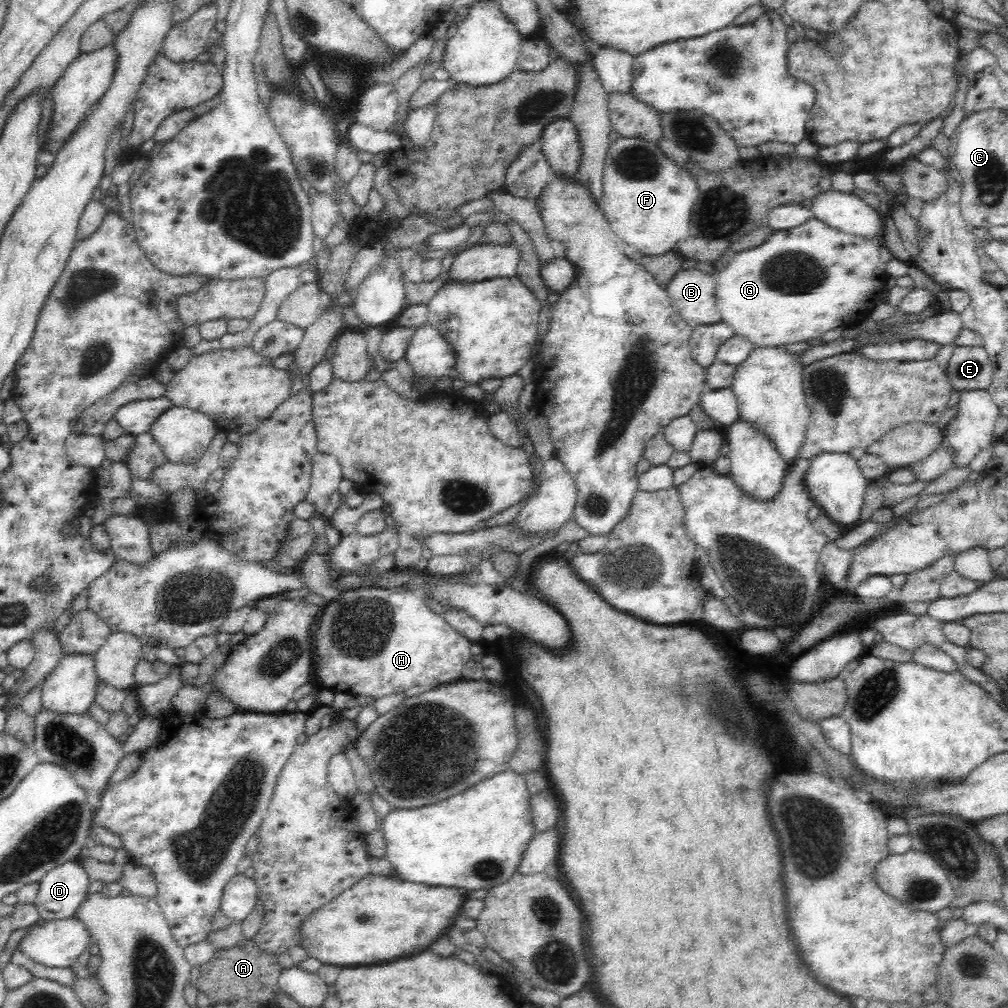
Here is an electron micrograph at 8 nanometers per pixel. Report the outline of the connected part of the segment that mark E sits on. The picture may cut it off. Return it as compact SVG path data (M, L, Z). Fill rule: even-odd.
M956 346L945 371L957 391L984 390L990 384L993 368L985 349Z

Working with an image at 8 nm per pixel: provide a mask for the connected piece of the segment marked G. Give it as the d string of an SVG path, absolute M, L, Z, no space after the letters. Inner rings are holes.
M814 217L798 228L778 230L768 236L764 244L730 258L728 266L714 275L714 300L721 321L733 330L734 335L743 336L755 348L762 348L809 342L822 337L828 330L849 326L855 318L862 320L887 290L886 264L878 255L881 244L882 241L876 239L839 232Z

